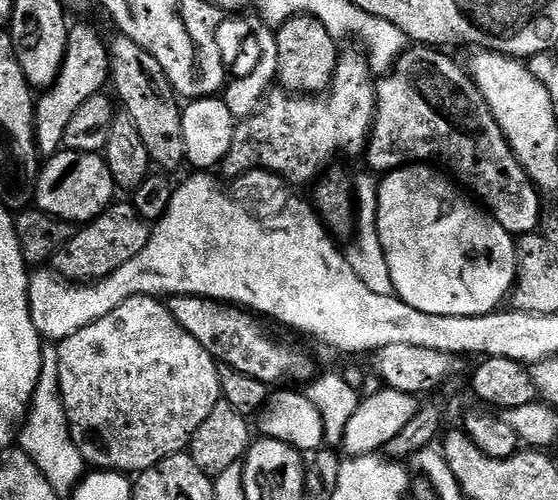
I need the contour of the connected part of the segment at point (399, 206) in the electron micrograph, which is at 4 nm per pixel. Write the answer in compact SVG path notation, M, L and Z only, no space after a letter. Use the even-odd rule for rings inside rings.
M409 165L400 167L397 171L387 172L379 180L380 192L378 193L378 209L376 210L376 228L378 229L378 237L382 241L382 249L386 253L386 265L390 265L392 290L399 295L402 301L406 301L406 305L414 305L414 309L422 309L422 313L438 313L442 317L478 317L479 315L488 315L490 312L497 310L498 305L503 304L500 303L503 299L507 300L509 298L516 282L516 261L518 258L516 239L506 229L502 229L502 225L498 225L498 221L492 218L479 202L469 198L447 174L444 174L444 176L439 175L439 173L444 174L432 165Z

